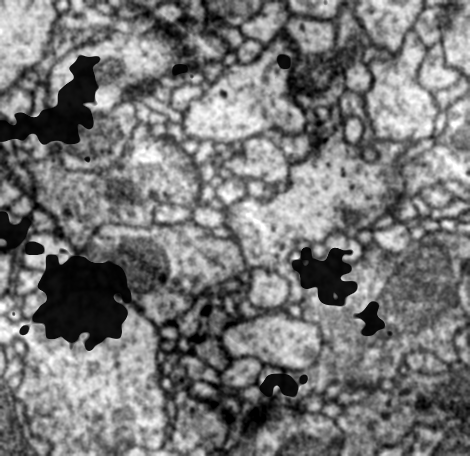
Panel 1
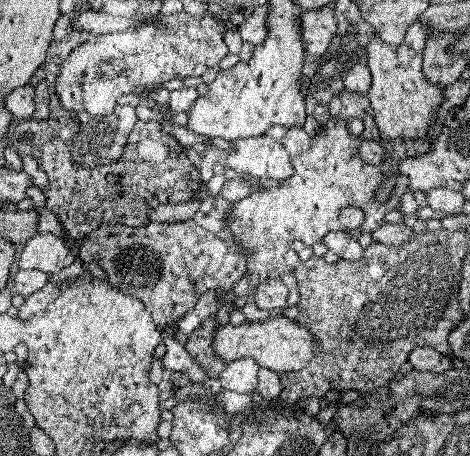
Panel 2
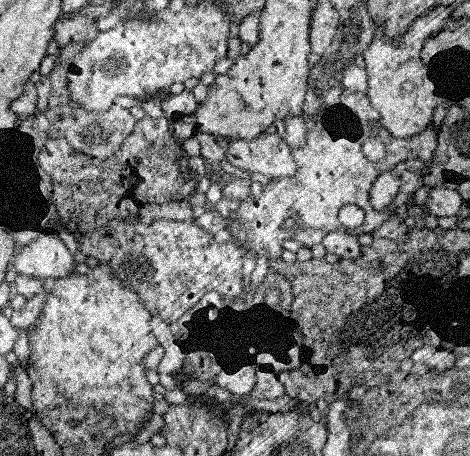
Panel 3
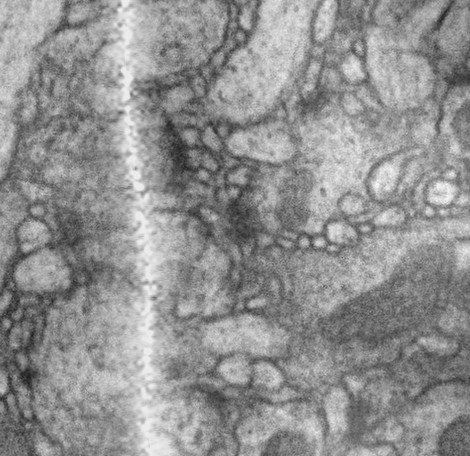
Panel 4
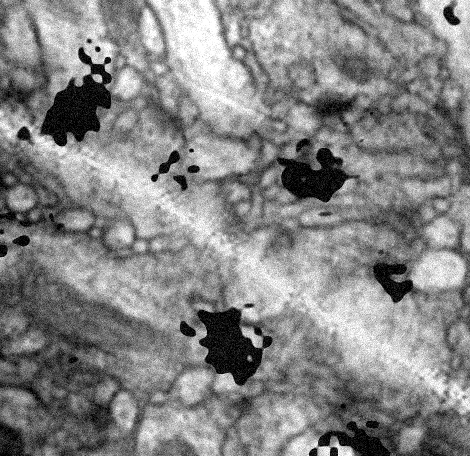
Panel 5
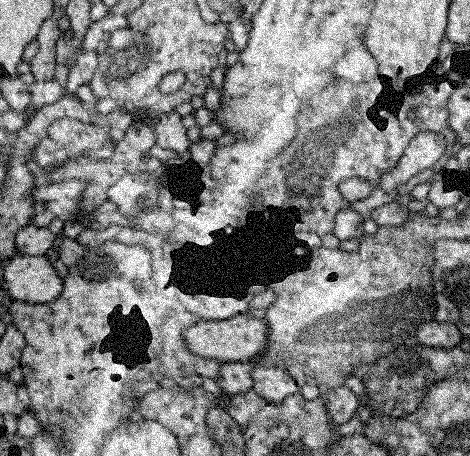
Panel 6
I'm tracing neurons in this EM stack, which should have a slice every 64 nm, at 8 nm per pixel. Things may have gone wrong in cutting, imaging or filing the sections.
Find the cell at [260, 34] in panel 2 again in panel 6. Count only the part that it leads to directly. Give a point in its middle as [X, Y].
[240, 31]

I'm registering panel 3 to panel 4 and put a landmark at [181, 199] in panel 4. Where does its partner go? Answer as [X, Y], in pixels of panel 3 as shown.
[183, 210]

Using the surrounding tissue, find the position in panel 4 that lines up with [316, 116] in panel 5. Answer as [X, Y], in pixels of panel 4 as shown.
[159, 101]

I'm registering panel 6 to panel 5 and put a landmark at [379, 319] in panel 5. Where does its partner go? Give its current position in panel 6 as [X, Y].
[91, 321]

